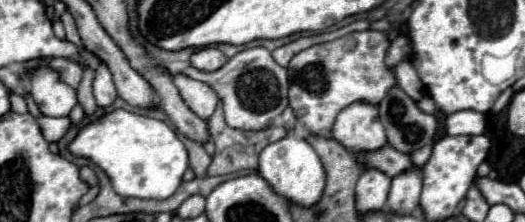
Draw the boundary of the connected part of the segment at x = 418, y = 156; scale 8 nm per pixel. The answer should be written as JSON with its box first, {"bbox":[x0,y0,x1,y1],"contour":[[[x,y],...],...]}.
{"bbox":[410,146,432,168],"contour":[[[424,146],[424,148],[420,148],[420,150],[414,150],[414,152],[410,154],[412,164],[414,164],[414,166],[418,166],[418,168],[422,168],[422,166],[428,162],[430,152],[432,152],[432,146]]]}

